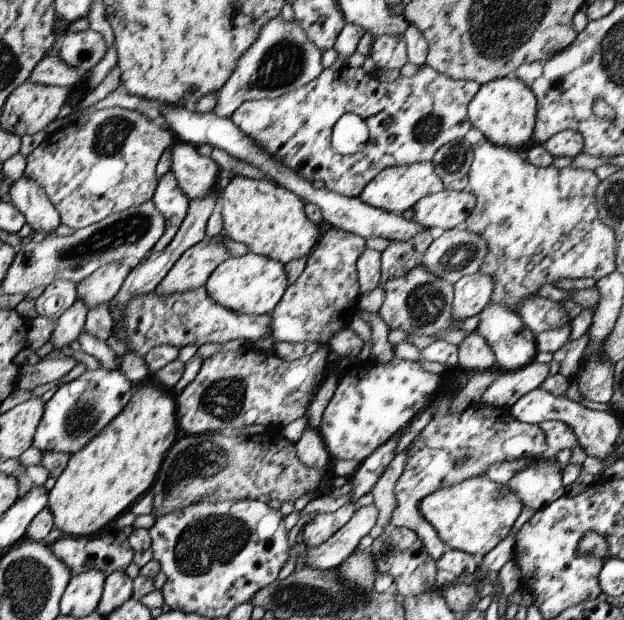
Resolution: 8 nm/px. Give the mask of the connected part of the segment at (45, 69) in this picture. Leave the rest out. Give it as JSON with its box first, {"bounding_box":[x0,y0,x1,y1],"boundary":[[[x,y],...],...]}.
{"bounding_box":[28,55,81,89],"boundary":[[[46,55],[30,72],[28,82],[32,84],[41,84],[44,86],[67,87],[73,89],[77,87],[77,83],[81,78],[81,74],[76,68],[70,68],[64,64],[60,57]]]}

